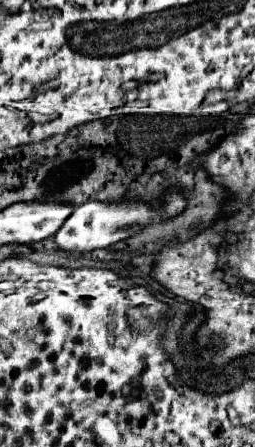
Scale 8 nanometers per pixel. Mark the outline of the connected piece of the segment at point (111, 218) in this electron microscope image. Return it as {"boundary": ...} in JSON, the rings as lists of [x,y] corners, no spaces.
{"boundary":[[[169,194],[165,196],[165,206],[151,210],[143,202],[135,200],[123,200],[123,202],[87,202],[83,206],[77,206],[75,212],[63,222],[61,230],[53,236],[57,250],[61,252],[91,252],[97,248],[107,248],[119,240],[129,238],[131,234],[139,232],[143,226],[149,222],[165,220],[175,214],[179,214],[185,208],[185,198],[179,194]]]}

